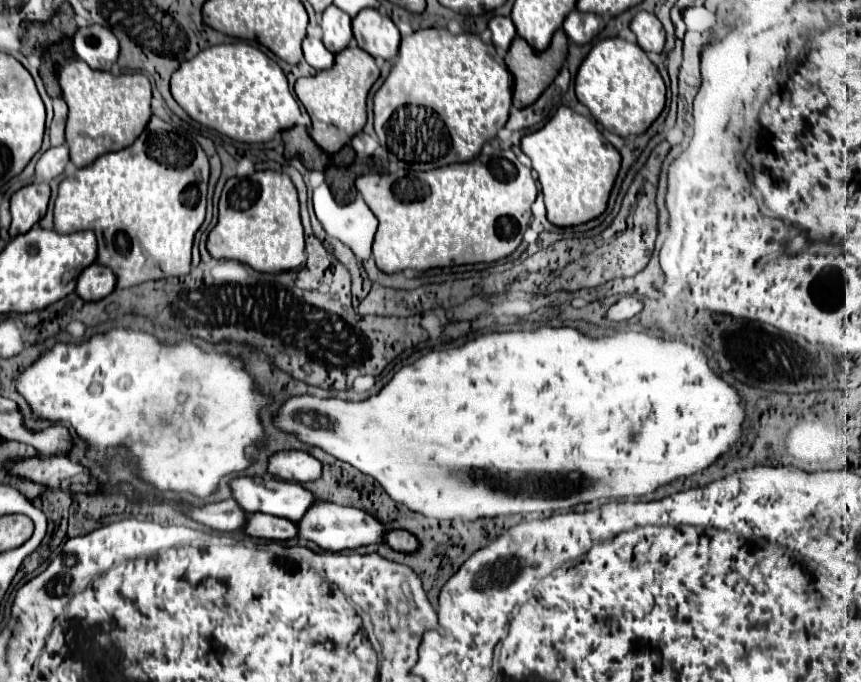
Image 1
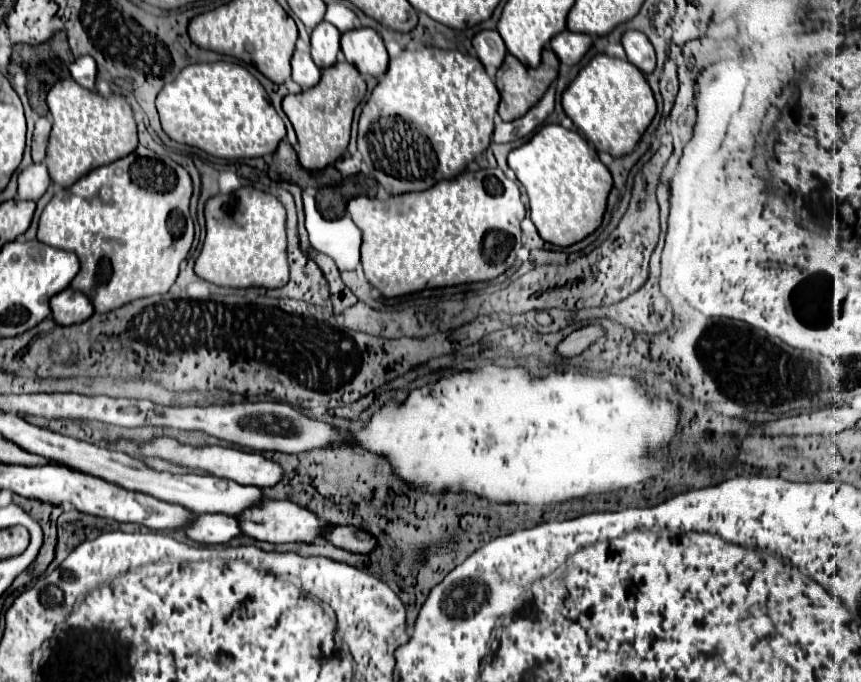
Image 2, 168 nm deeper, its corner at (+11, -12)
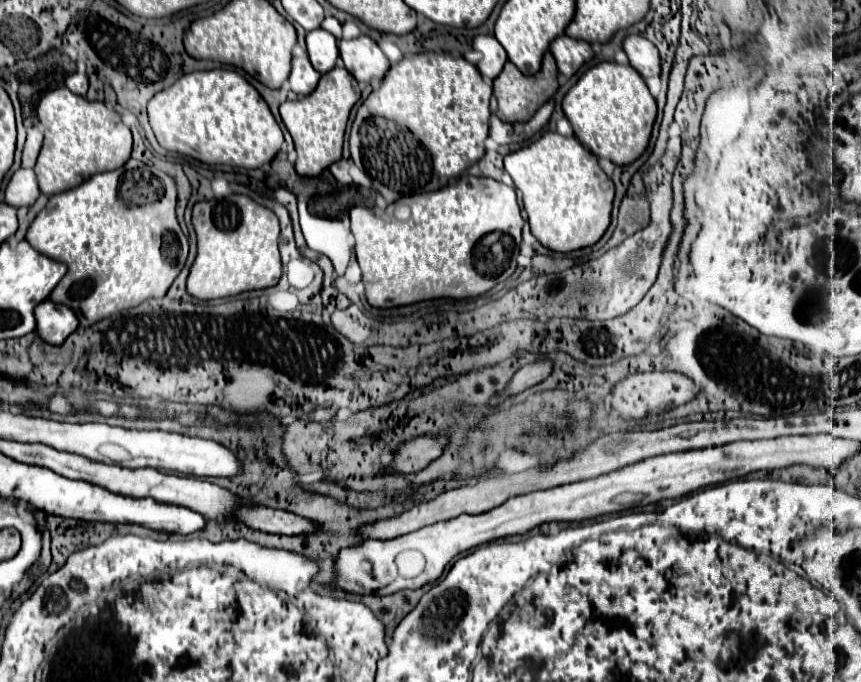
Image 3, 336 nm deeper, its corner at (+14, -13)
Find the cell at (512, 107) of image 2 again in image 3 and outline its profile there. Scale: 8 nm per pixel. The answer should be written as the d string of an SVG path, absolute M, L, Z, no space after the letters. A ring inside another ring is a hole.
M552 56L544 60L540 72L534 76L526 76L516 66L512 66L512 62L506 62L504 70L494 80L494 96L498 100L498 114L496 116L502 122L526 122L526 120L530 120L532 114L556 92L556 88L558 88L556 76L558 76L558 70L556 70L556 62Z

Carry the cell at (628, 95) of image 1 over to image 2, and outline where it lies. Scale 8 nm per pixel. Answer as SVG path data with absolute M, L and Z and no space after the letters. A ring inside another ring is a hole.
M595 55L567 87L561 103L577 129L583 131L583 137L597 151L605 151L611 157L631 153L657 113L653 91L643 73L629 61L609 55Z

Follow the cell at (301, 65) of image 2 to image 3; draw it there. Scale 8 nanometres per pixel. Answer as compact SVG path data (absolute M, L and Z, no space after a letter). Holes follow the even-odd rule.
M298 28L298 44L294 48L292 72L290 72L290 84L298 96L310 94L320 80L320 74L312 68L312 64L308 60L308 52L304 48L304 36L306 36L304 28Z

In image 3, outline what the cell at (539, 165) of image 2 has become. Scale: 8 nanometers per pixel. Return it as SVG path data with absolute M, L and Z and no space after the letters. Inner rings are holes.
M546 132L532 144L508 154L504 158L504 166L514 180L514 186L524 196L524 208L528 214L530 230L540 240L542 246L554 252L570 252L584 246L592 246L602 238L610 224L614 182L604 174L604 170L598 164L598 158L590 150L586 150L574 136L568 138L558 132Z

